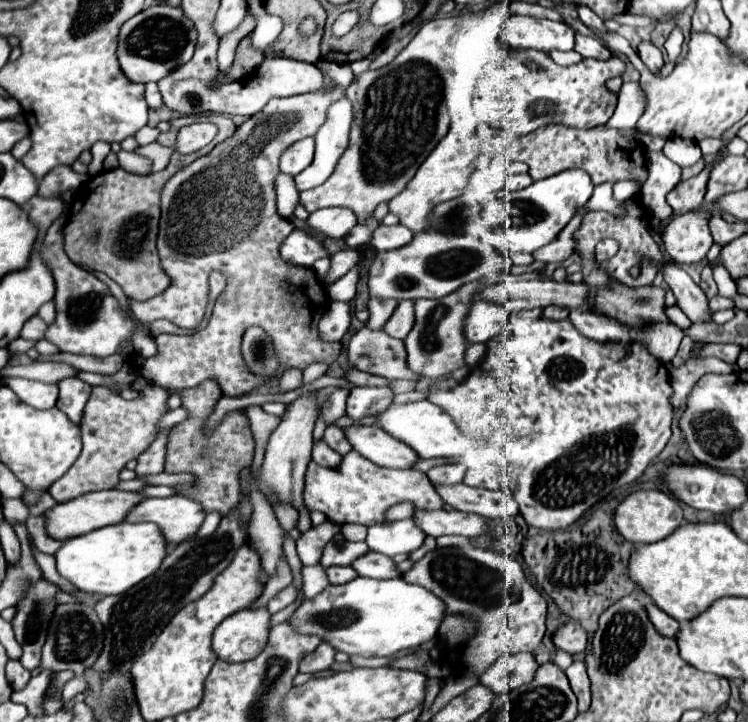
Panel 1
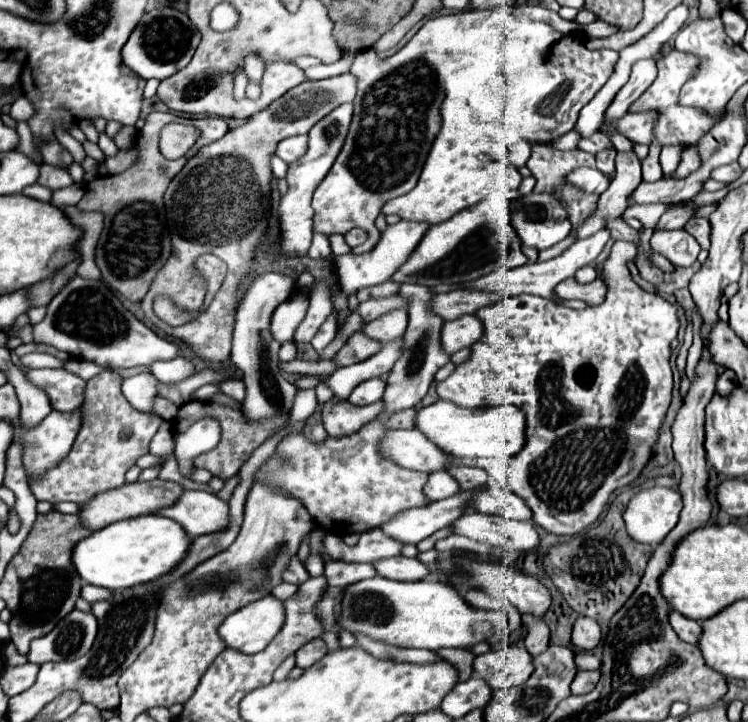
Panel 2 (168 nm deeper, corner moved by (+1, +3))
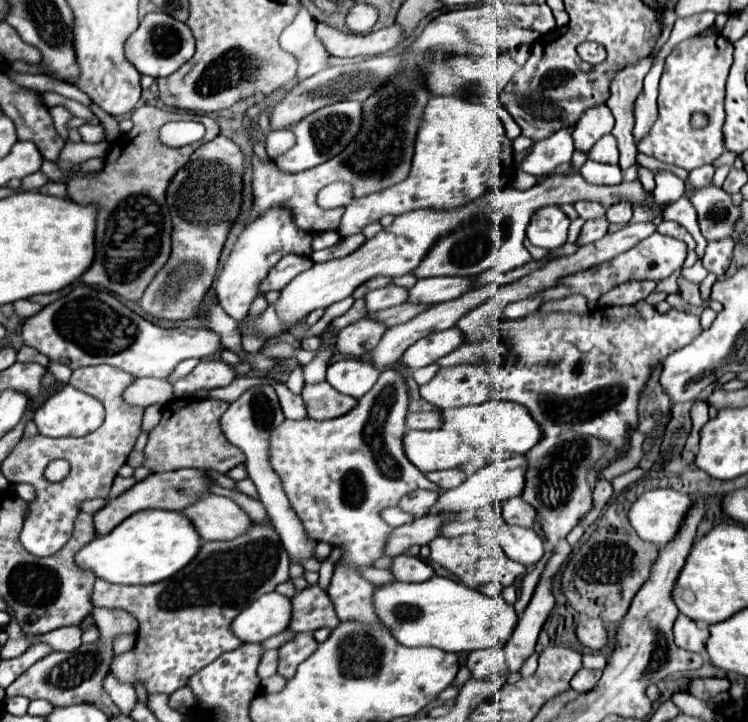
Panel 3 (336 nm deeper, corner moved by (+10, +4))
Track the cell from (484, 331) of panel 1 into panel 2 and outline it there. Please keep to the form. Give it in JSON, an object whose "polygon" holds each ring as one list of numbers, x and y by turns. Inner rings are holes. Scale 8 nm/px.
{"polygon":[[463,315,453,321,445,321,441,329,441,347,447,355,457,353,459,349,471,347,483,335,481,321,475,315]]}

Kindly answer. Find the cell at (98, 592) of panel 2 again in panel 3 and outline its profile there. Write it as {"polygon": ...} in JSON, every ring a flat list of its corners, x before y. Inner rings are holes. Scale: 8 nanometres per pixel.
{"polygon":[[256,524,246,530,246,534,230,540,230,542,204,542,202,550,198,552,198,558,186,566,186,570,180,570,174,574,174,578,168,578,166,582,156,582,150,586,118,586,108,584,104,580,96,580,92,590,92,604,94,606,110,606,110,608,124,608,140,622,138,630,138,642,132,650,118,654,112,662,112,674,122,684,138,686,142,684,148,694,166,694,170,696,174,690,182,688,192,674,214,662,222,652,238,648,242,642,234,638,230,632,230,622,252,604,256,598,260,598,266,592,272,592,280,582,288,580,288,564,290,556,286,548,282,546,276,530,272,524],[160,604,212,604,212,606,178,606,178,608,166,608]]}

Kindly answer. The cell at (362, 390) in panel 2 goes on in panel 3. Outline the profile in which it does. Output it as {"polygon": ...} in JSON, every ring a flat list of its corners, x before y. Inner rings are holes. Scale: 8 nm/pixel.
{"polygon":[[336,360,328,366,326,380,342,394,362,398,378,380,378,370,360,360]]}

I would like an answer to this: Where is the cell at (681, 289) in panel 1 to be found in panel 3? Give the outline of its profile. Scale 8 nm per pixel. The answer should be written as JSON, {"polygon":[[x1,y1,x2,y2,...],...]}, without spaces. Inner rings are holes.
{"polygon":[[576,202,574,208,576,208,576,212,580,214,580,218,584,218,584,220,604,218,604,216,606,216,604,206,600,206,600,204,596,204,596,202]]}

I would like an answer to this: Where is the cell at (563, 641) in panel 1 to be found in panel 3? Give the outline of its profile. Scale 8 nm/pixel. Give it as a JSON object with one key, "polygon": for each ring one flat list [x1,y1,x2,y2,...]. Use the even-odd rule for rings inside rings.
{"polygon":[[586,616,580,618,580,622,576,626,576,636,590,650,600,650,608,642,604,624,600,620,592,620]]}

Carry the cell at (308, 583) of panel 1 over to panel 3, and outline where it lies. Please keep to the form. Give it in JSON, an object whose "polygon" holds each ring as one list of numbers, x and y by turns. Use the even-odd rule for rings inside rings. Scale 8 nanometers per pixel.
{"polygon":[[296,634,294,640,284,644,280,648,280,660,278,660,278,674,284,678,292,678,298,664,304,662,308,656,312,656,318,648,318,642,312,634]]}

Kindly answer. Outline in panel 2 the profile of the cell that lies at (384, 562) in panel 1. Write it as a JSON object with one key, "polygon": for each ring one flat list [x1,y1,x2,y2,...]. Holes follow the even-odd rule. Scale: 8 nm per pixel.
{"polygon":[[403,555,381,559,379,563,373,563,373,565,381,577,395,579,395,581,419,581,431,573,431,569,423,565,419,559,409,559]]}

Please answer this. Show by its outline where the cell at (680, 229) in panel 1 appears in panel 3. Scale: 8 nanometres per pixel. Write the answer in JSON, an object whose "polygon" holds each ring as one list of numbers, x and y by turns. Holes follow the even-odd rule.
{"polygon":[[654,232,650,238,638,242,628,252,622,252,620,256,612,258,610,262,604,262,602,266,594,266,594,268,588,268,584,272,578,272,574,276,564,278,556,288,544,290,544,292,540,292,540,296,544,296,546,300,554,300,554,298,562,298,562,296,580,292,588,300,598,300,600,294,604,294,606,290,610,290,610,288,614,288,614,286,618,286,626,280,654,280,654,282,664,280,674,270,682,268,686,256,688,256,688,250,686,250,686,244,682,240,676,240,676,238,664,236,660,232]]}

